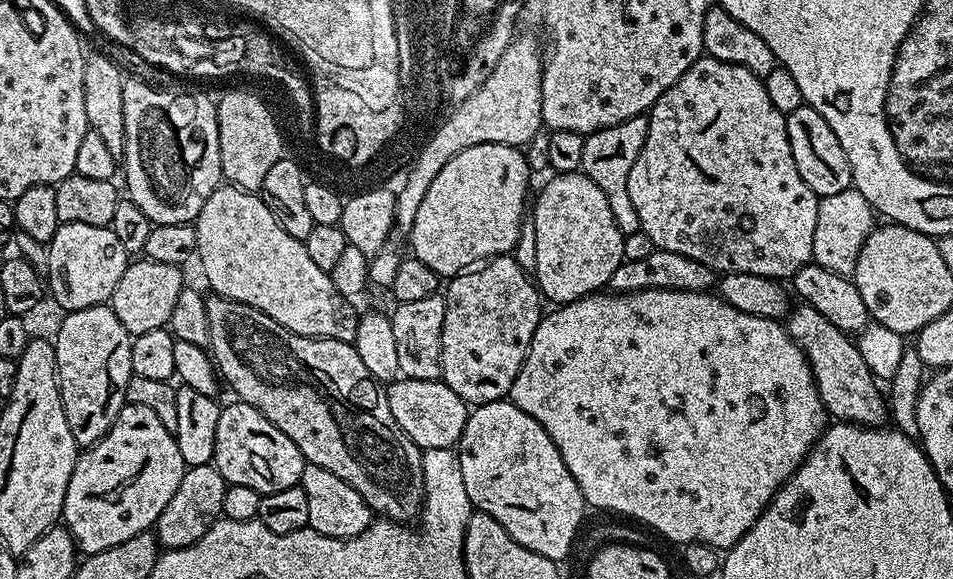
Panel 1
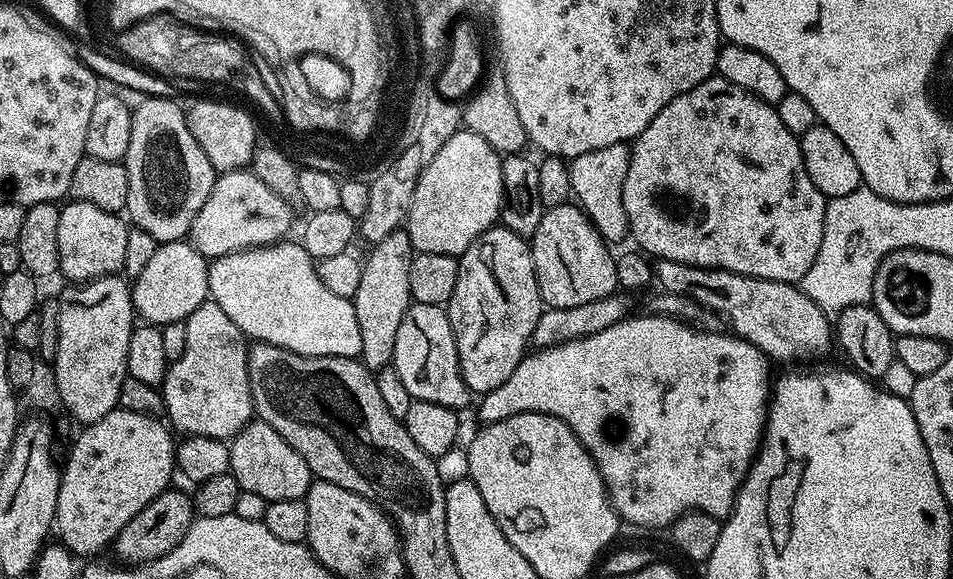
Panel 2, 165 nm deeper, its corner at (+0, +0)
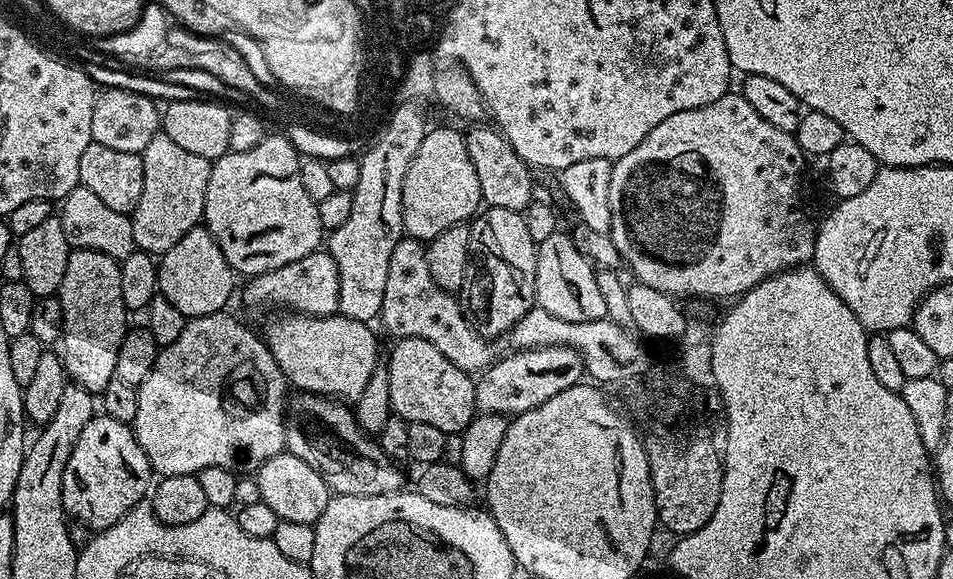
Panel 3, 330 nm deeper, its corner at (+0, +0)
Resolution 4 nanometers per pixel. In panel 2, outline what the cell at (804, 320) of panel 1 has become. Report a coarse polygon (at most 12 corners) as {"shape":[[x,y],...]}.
{"shape":[[655,261],[663,291],[769,361],[824,356],[834,324],[796,284]]}

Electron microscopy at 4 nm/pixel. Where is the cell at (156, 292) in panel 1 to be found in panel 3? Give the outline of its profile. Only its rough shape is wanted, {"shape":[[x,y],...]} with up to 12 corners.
{"shape":[[207,228],[159,257],[185,318],[229,307],[234,273]]}

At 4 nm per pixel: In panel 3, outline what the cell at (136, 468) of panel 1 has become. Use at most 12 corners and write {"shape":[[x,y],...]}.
{"shape":[[97,414],[62,474],[64,511],[109,528],[154,473],[131,427]]}

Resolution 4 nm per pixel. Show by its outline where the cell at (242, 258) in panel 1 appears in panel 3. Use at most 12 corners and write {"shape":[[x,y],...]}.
{"shape":[[280,314],[266,343],[293,389],[355,402],[376,336],[339,314]]}

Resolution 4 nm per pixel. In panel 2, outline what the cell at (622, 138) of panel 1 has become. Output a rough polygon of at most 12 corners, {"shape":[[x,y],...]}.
{"shape":[[628,144],[568,164],[575,203],[609,245],[628,240]]}

